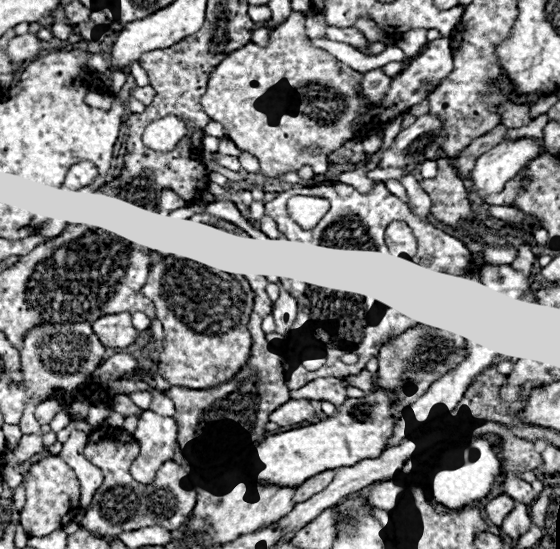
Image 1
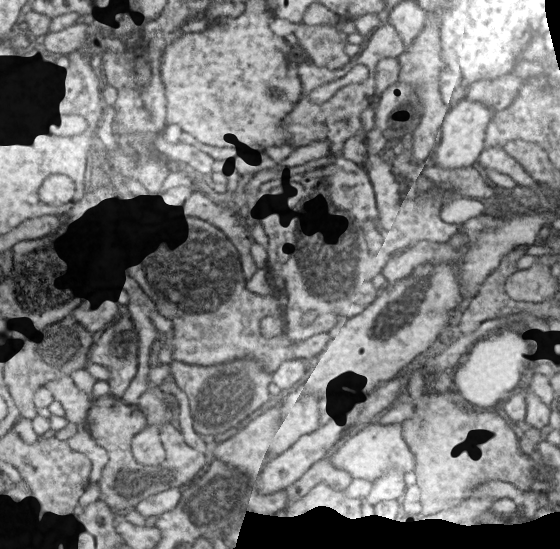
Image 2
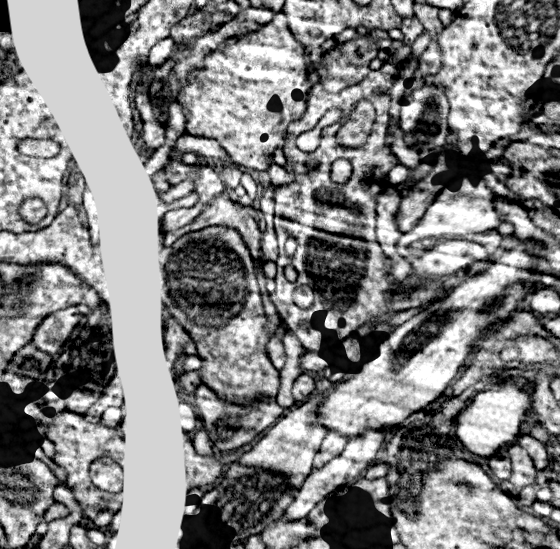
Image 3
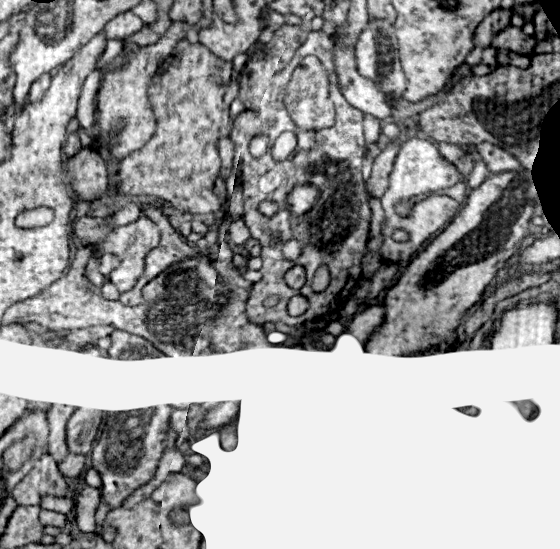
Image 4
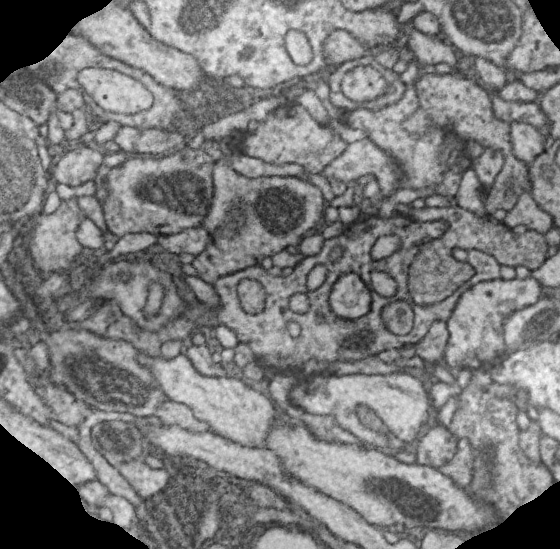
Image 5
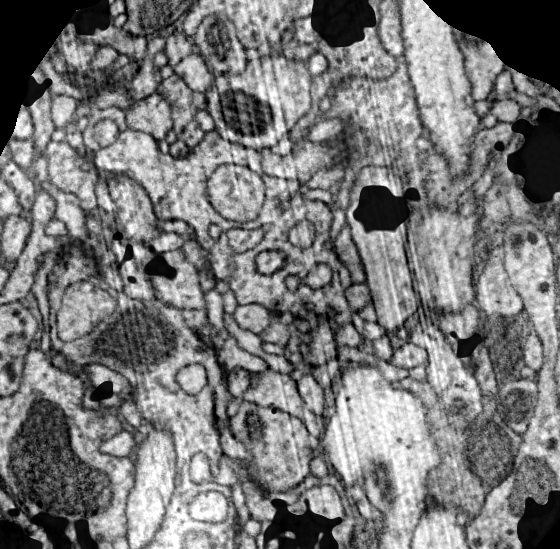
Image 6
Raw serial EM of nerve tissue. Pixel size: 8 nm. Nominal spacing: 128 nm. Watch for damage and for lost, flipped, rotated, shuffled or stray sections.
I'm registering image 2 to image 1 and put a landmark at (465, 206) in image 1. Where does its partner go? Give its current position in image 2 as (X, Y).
(447, 156)

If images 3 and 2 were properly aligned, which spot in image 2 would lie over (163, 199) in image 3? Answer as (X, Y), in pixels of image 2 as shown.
(135, 188)

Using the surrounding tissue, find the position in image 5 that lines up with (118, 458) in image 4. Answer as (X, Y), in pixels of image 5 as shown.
(127, 184)

